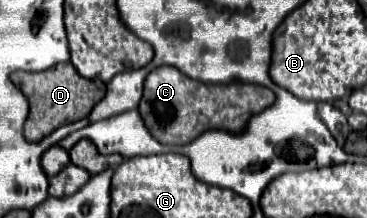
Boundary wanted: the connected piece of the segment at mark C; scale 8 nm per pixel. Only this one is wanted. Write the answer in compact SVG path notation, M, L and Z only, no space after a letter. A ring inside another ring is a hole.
M158 66L148 74L144 82L144 96L140 100L138 112L150 134L160 144L182 146L212 128L242 132L248 118L272 106L272 102L274 92L258 84L204 84L184 76L174 66Z

